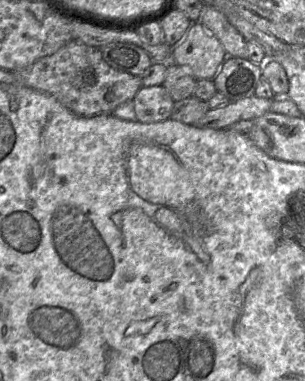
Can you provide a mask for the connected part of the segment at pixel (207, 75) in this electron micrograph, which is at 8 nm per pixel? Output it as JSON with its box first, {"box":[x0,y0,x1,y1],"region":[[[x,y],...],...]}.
{"box":[170,22,227,79],"region":[[[192,22],[183,40],[172,47],[170,62],[175,63],[196,78],[213,79],[227,53],[220,41],[200,22]]]}

